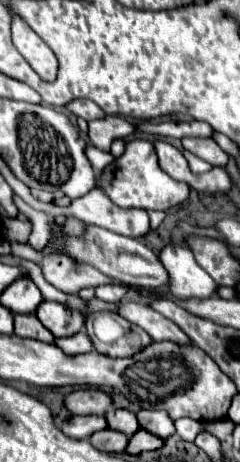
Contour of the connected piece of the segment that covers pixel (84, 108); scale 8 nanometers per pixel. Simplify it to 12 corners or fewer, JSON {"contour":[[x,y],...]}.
{"contour":[[90,100],[66,104],[68,112],[84,120],[104,118],[104,112]]}

